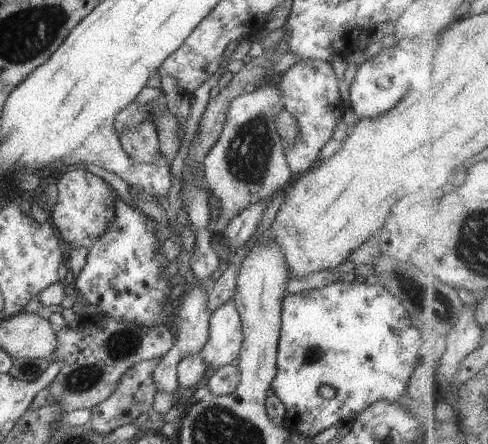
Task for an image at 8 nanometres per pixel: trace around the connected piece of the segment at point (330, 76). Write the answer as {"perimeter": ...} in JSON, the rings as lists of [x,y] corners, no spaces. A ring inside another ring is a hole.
{"perimeter":[[[306,59],[299,61],[286,73],[276,77],[282,91],[284,110],[288,111],[298,123],[298,135],[292,145],[284,144],[284,157],[292,175],[300,174],[314,167],[321,159],[321,150],[332,138],[334,128],[345,115],[344,101],[339,93],[339,81],[336,79],[331,63]]]}

